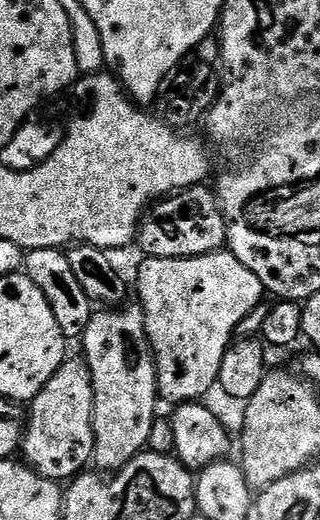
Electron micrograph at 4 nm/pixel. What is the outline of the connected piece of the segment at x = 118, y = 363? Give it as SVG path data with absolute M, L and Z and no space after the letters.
M125 304L120 308L98 309L94 313L91 324L87 324L83 339L83 345L85 345L83 360L89 366L93 377L93 391L95 392L93 462L96 469L101 472L122 470L136 454L142 453L148 447L151 428L159 417L159 411L157 411L157 402L159 403L157 365L153 359L153 349L147 336L145 314L140 305L129 305Z

